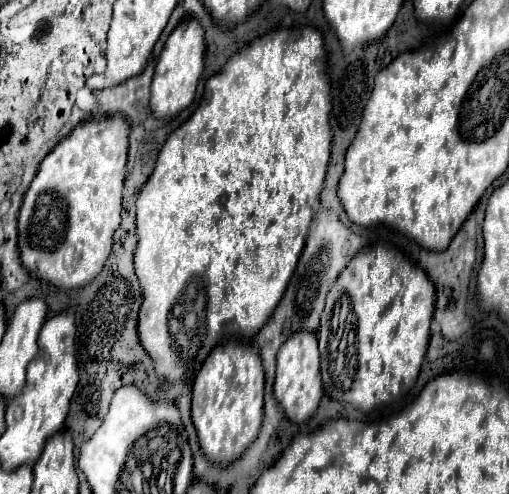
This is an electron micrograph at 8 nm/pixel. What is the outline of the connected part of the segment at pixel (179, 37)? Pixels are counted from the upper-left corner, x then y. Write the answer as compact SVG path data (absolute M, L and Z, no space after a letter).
M184 18L168 36L154 70L152 98L150 98L150 108L154 116L164 118L188 108L194 100L202 70L204 70L204 30L200 26L200 20Z

